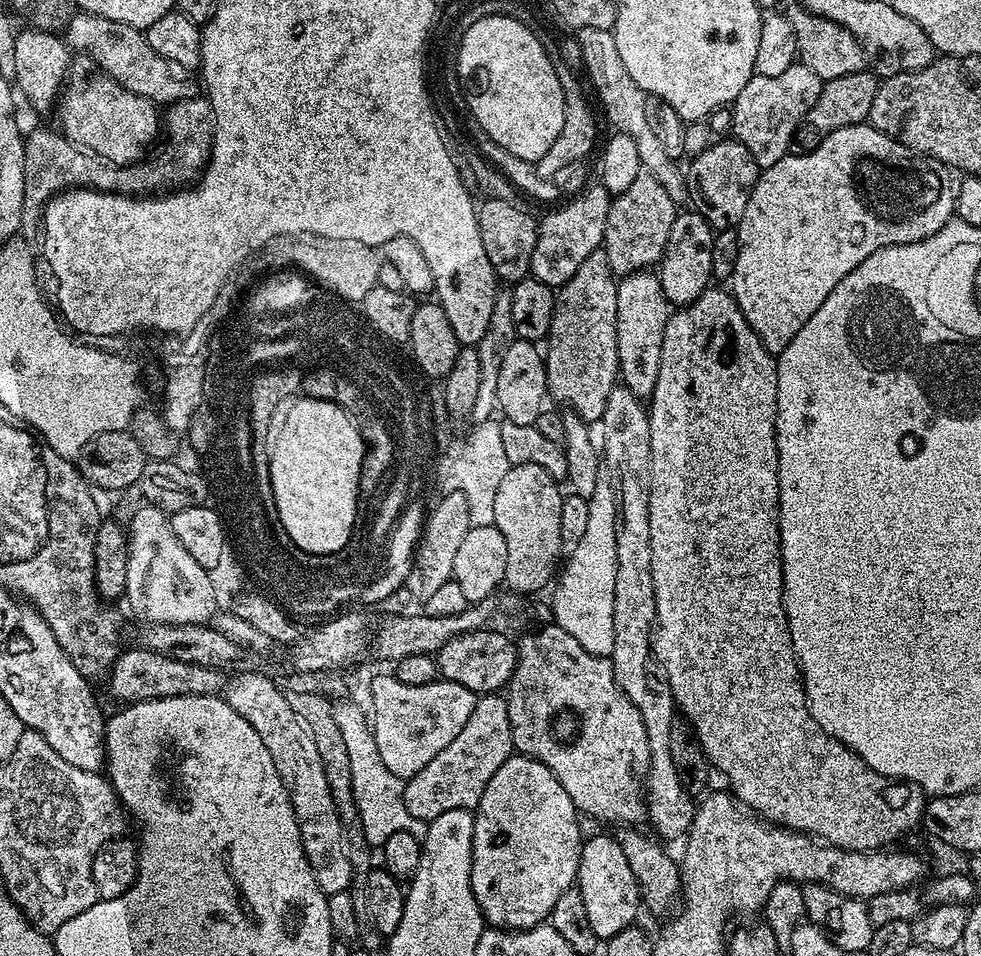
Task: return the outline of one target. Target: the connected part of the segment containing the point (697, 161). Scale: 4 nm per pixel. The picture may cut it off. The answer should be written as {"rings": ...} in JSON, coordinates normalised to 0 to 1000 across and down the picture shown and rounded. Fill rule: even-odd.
{"rings":[[[735,144],[724,157],[716,157],[716,161],[704,164],[702,172],[705,173],[700,173],[699,187],[704,217],[714,222],[728,241],[750,238],[756,224],[760,224],[760,211],[765,211],[773,183],[765,157],[749,144]]]}

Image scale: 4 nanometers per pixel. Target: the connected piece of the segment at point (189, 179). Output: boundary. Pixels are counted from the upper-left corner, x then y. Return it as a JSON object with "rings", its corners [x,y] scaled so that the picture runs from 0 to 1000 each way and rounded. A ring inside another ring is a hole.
{"rings":[[[206,100],[192,101],[170,112],[169,138],[173,146],[172,163],[165,172],[151,174],[149,169],[133,173],[114,173],[103,167],[93,159],[81,155],[72,146],[47,136],[37,134],[31,140],[25,141],[24,169],[23,169],[23,209],[20,221],[20,247],[31,257],[38,256],[44,246],[44,226],[48,212],[62,201],[75,197],[92,197],[98,201],[114,201],[122,204],[151,205],[165,201],[175,196],[181,197],[197,191],[206,181],[212,168],[216,164],[217,140],[219,138],[219,126],[217,123],[216,109]]]}

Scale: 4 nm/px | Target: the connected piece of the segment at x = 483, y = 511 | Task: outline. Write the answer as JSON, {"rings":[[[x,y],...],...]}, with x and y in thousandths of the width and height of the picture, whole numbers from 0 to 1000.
{"rings":[[[505,436],[493,438],[483,455],[473,461],[472,469],[472,474],[464,479],[448,514],[451,517],[471,515],[475,521],[480,550],[497,551],[505,547],[504,517],[507,508],[521,490],[519,479],[513,472],[510,439]]]}

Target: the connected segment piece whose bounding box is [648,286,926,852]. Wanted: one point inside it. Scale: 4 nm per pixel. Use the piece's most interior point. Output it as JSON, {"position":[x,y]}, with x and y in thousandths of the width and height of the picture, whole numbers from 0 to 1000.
{"position":[735,667]}

